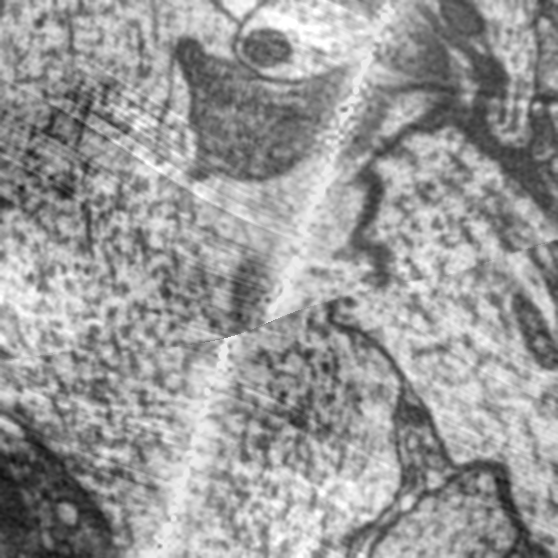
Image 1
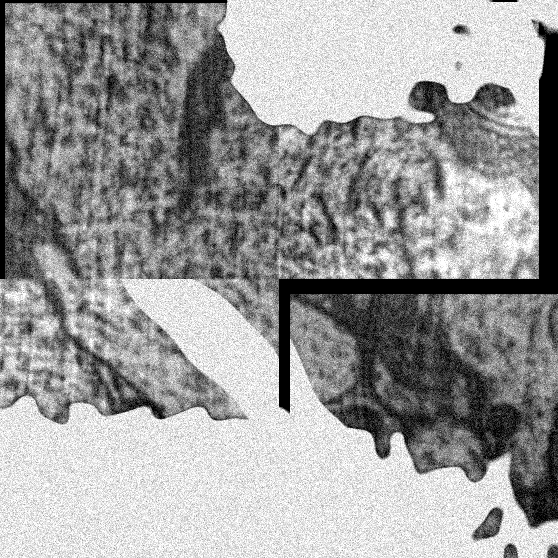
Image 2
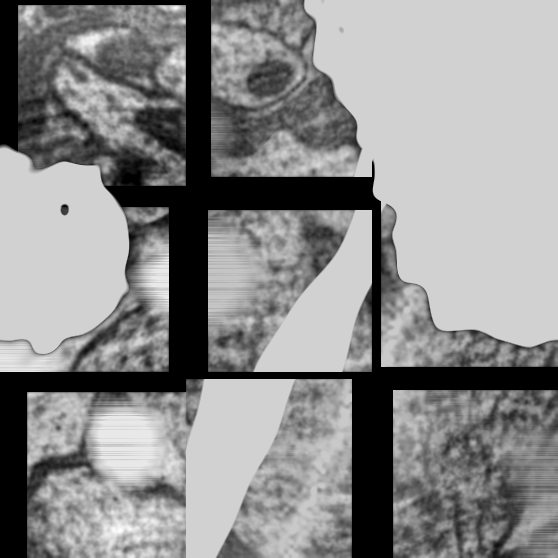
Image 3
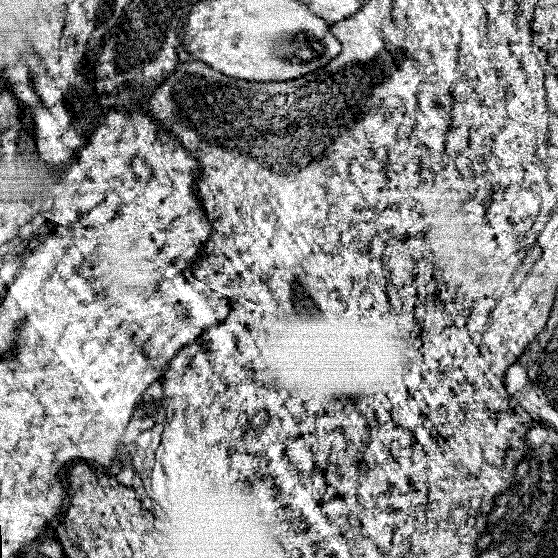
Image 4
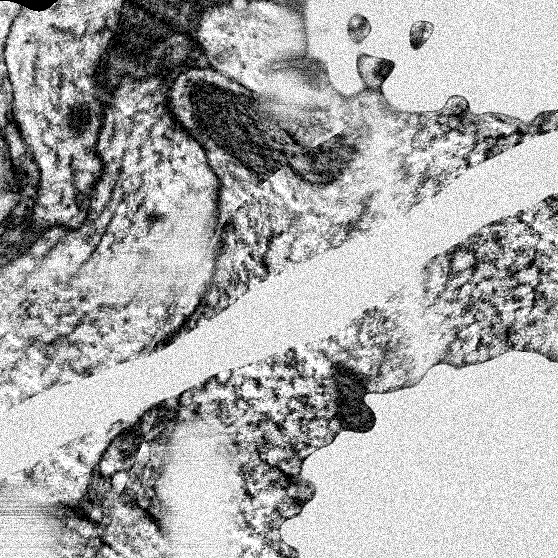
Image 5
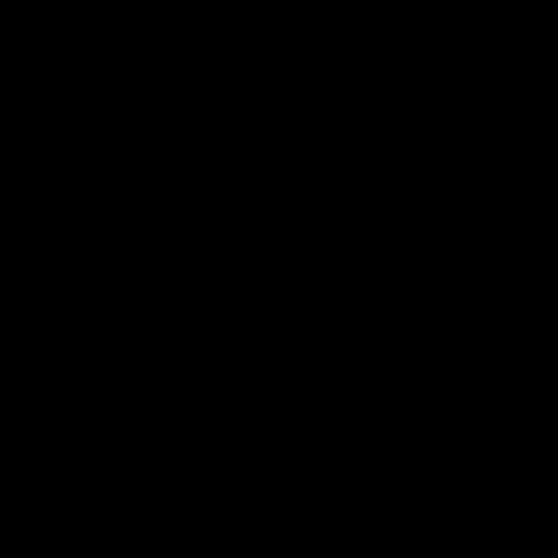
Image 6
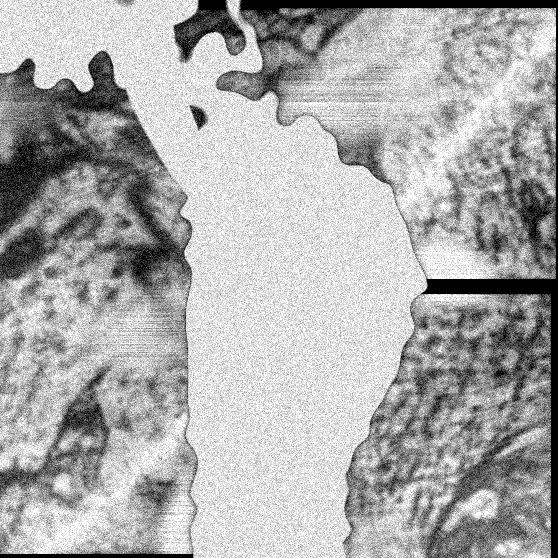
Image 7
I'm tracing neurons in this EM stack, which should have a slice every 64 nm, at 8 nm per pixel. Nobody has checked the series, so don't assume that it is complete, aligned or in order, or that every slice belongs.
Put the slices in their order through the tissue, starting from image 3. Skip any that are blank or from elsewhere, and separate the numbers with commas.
3, 7, 1, 4, 2, 5

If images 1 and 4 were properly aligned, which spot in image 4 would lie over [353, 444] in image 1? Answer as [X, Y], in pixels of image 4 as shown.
[200, 444]

